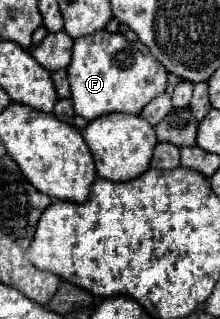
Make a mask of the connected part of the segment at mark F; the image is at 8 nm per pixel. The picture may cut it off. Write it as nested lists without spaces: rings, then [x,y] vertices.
[[[105,29],[75,39],[67,73],[75,113],[87,121],[109,113],[141,113],[153,97],[165,93],[169,75],[141,41],[129,41],[121,33],[109,33]]]

